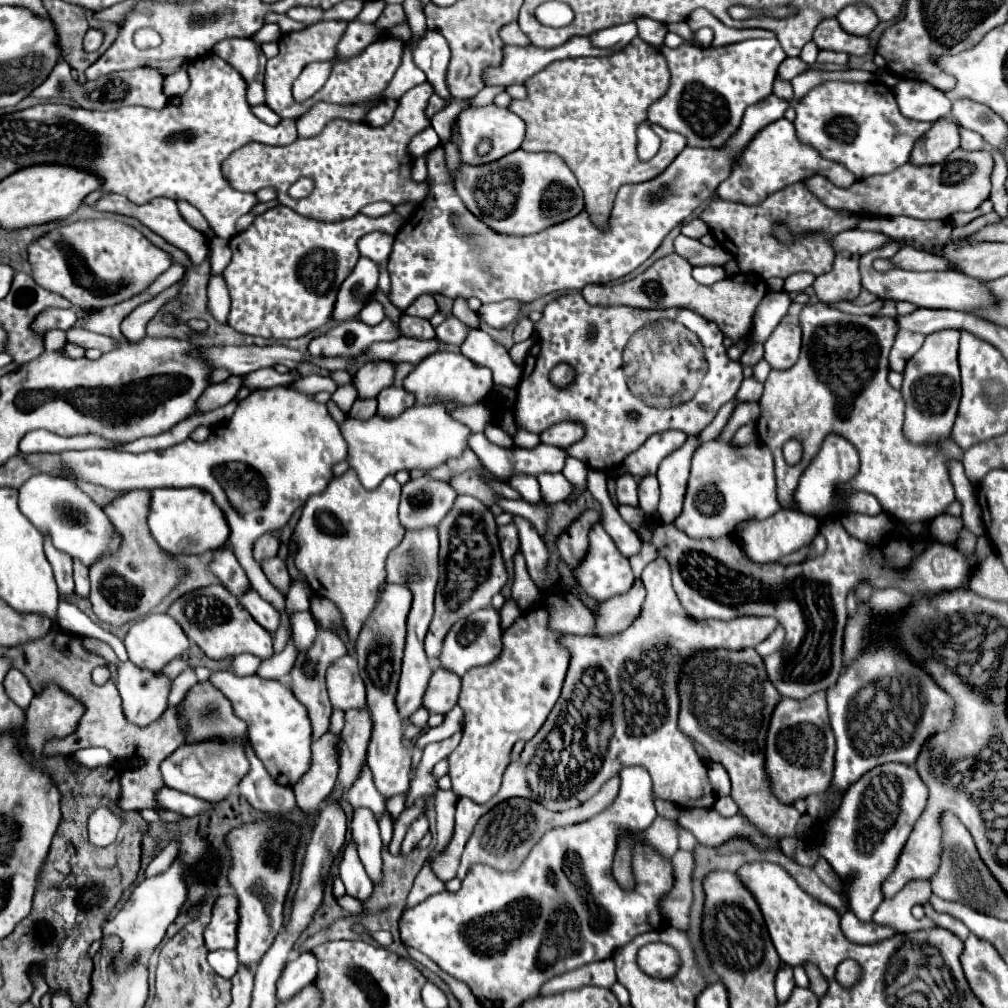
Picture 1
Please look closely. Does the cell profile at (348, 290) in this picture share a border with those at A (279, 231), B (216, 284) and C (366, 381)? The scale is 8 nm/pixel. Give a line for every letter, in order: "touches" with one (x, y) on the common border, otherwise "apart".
A: touches (339, 288)
B: apart
C: apart

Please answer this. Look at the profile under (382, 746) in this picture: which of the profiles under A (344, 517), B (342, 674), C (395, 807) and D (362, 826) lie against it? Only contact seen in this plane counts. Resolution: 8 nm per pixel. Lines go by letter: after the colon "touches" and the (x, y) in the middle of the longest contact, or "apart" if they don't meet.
A: touches (371, 612)
B: touches (362, 680)
C: touches (395, 794)
D: apart

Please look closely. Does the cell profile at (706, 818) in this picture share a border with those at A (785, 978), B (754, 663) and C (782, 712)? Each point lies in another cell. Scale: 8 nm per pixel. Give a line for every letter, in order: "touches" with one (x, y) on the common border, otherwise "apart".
A: apart
B: touches (756, 827)
C: apart

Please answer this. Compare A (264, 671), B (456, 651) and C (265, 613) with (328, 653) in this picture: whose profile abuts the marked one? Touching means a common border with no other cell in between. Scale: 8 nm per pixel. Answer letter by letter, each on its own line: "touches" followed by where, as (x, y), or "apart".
A: touches (292, 667)
B: apart
C: apart

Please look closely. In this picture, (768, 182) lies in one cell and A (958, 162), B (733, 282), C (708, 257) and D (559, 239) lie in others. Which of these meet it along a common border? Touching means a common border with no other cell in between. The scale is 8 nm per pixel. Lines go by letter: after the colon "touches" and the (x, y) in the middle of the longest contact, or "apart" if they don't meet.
A: touches (829, 179)
B: apart
C: apart
D: touches (745, 151)

